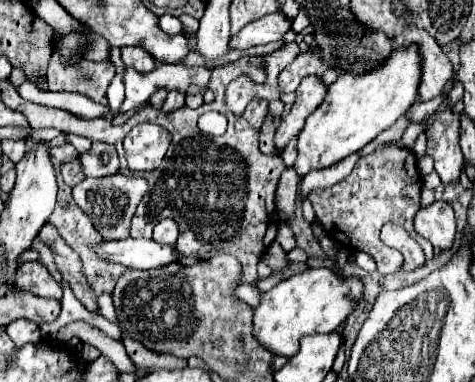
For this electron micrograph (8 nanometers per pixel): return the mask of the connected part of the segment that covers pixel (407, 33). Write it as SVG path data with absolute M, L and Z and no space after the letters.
M406 17L406 29L394 37L396 47L406 47L406 43L418 43L418 51L422 51L422 83L418 87L418 95L420 101L430 101L442 93L444 83L456 73L440 45L430 39L426 31L416 29L410 23L410 17Z

